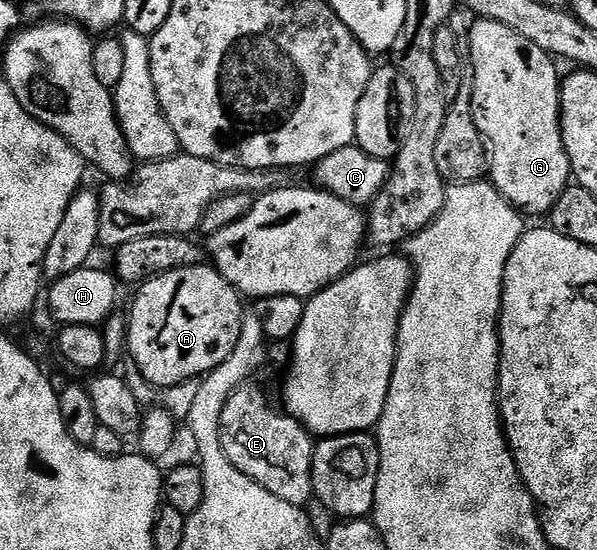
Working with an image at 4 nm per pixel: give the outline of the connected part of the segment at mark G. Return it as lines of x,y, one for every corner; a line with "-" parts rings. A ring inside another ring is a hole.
476,18
470,24
469,38
469,71
475,74
475,84
469,87
473,97
473,121
477,121
477,129
487,144
489,182
520,212
546,216
573,179
569,153
565,153
565,141
561,137
561,74
555,68
556,60
545,49
533,45
533,41
521,37
521,33
513,33
509,25
501,25
501,21

